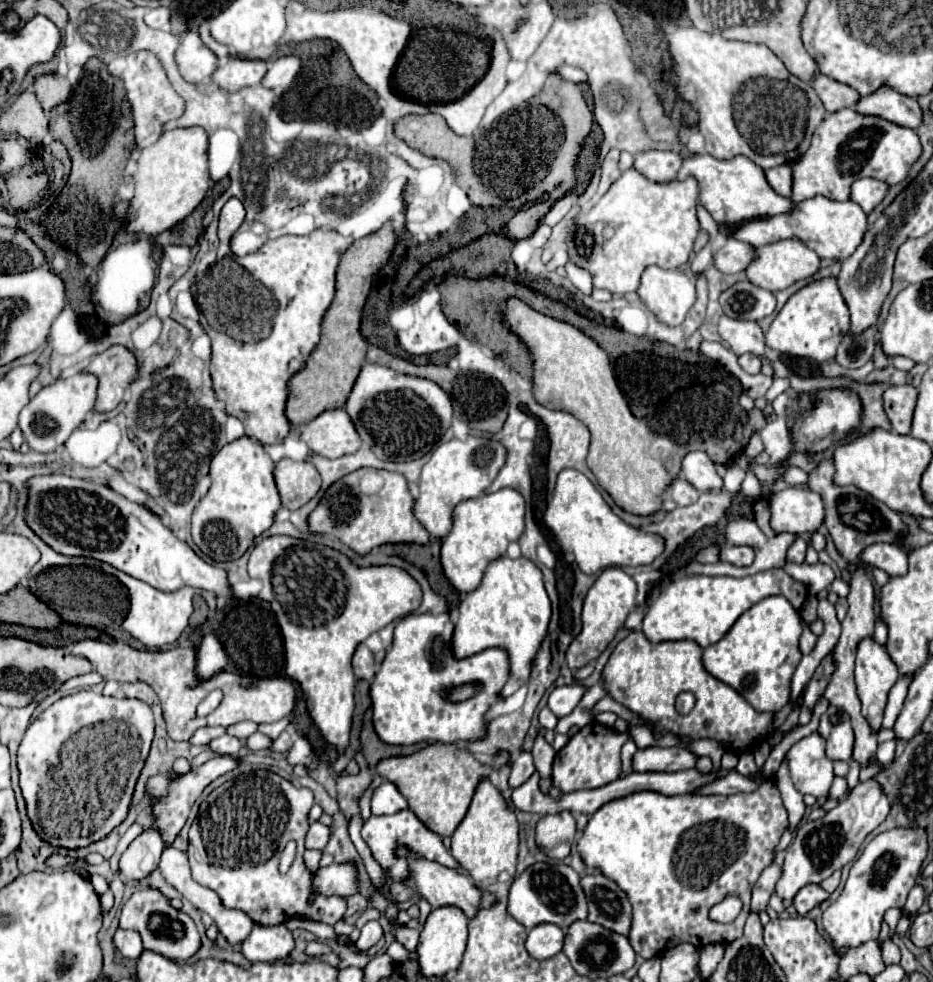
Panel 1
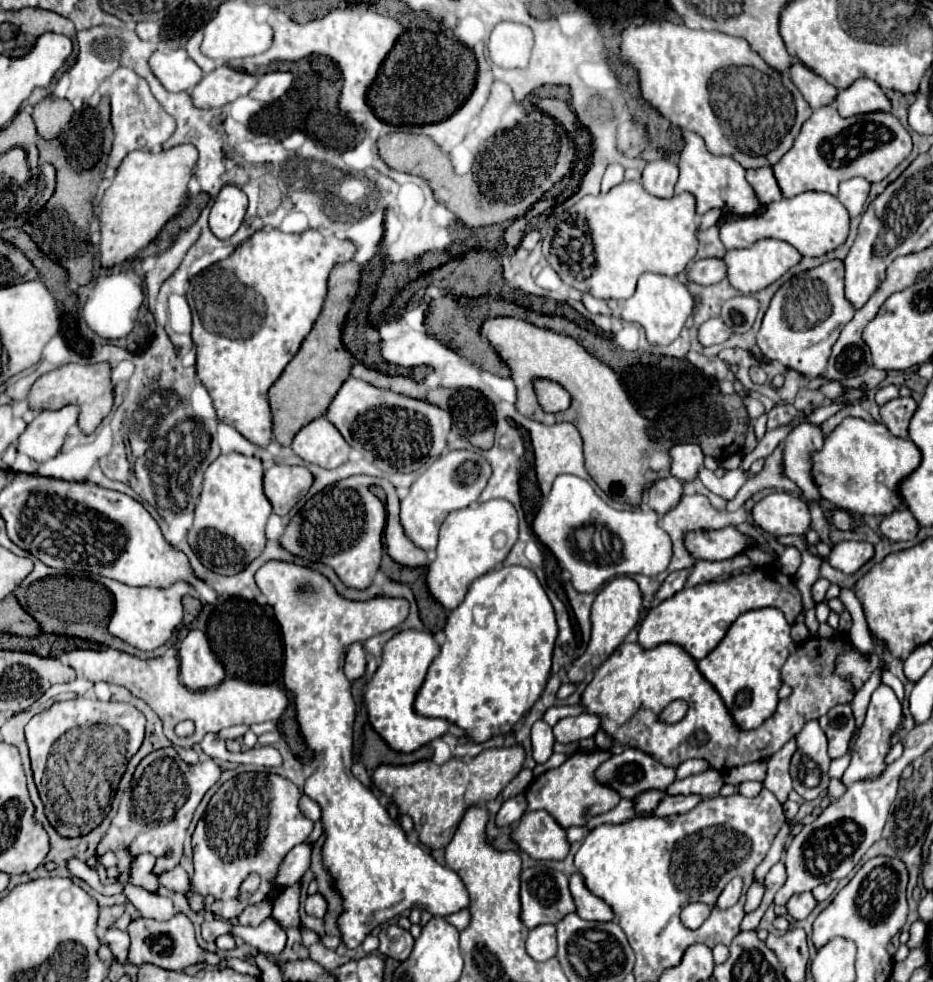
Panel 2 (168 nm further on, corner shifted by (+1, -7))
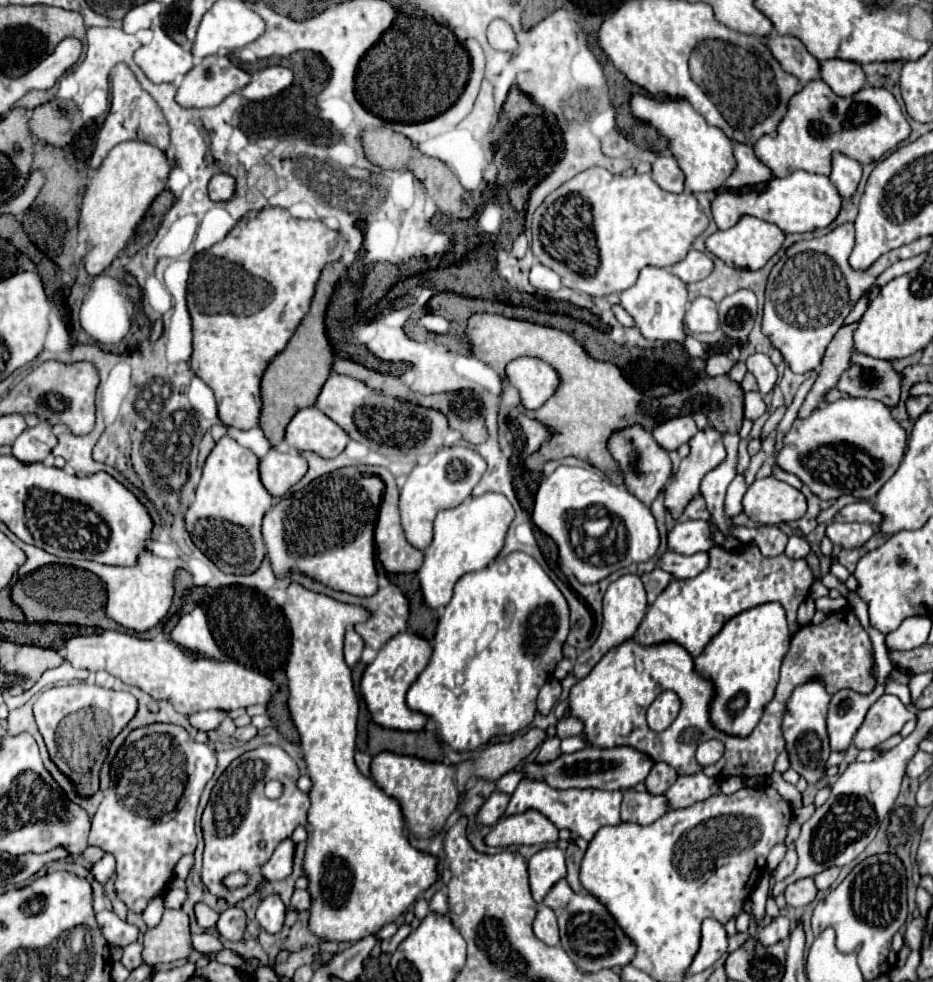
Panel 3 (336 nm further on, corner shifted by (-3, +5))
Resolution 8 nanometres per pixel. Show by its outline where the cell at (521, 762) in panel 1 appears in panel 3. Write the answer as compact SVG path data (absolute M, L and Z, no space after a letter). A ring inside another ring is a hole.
M519 769L509 771L507 775L503 775L503 777L497 781L497 789L499 789L501 793L509 793L509 795L511 795L521 779L523 779L523 773L521 773Z

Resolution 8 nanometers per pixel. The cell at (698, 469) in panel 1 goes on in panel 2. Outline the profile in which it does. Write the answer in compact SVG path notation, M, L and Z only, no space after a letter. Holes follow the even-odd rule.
M679 443L669 449L671 475L681 481L691 481L703 467L703 451L695 443Z

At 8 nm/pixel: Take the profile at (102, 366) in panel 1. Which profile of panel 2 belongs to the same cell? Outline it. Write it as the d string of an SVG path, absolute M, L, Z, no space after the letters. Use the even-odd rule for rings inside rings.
M69 363L55 371L49 371L49 373L41 375L29 389L29 393L27 393L29 409L39 413L45 409L57 411L67 405L77 405L79 407L77 423L85 435L91 435L113 407L113 385L109 381L109 373L111 373L111 367L107 363L97 363L97 365Z

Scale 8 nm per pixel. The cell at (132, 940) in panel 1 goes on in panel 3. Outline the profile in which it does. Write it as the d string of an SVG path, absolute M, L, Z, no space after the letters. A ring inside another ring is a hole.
M113 911L97 913L97 923L99 923L99 929L101 929L103 937L109 943L127 947L129 943L135 943L139 939L139 929L135 925L119 919Z

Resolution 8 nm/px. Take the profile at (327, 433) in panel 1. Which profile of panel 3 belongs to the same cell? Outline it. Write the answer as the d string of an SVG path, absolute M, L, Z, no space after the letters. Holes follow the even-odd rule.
M317 407L297 411L291 419L285 439L299 451L313 451L325 459L337 457L349 443L349 435Z

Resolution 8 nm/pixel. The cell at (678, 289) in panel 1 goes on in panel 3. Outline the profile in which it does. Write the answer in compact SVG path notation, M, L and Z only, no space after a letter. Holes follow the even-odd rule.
M653 265L643 267L637 283L621 293L623 309L633 317L635 325L649 341L681 341L687 303L687 283L679 281L669 269Z

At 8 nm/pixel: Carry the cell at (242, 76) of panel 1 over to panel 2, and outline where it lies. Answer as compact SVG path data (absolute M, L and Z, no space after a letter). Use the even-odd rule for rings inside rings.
M223 65L203 75L203 79L191 91L191 101L199 109L223 107L233 99L247 95L255 85L257 85L255 75L247 75Z

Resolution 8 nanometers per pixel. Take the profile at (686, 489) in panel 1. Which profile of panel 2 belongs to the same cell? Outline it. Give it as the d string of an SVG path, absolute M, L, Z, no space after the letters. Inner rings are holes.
M665 477L665 479L657 479L647 491L645 491L645 503L657 513L663 515L667 513L667 509L671 509L671 505L675 505L675 501L679 501L679 497L683 495L683 485L679 479L675 477Z

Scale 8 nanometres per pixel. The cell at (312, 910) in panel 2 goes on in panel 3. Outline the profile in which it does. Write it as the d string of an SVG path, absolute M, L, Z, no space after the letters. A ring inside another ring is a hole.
M297 889L297 891L293 893L293 897L291 897L291 907L293 907L295 911L305 911L305 909L309 909L309 907L311 907L311 895L309 895L307 891Z

